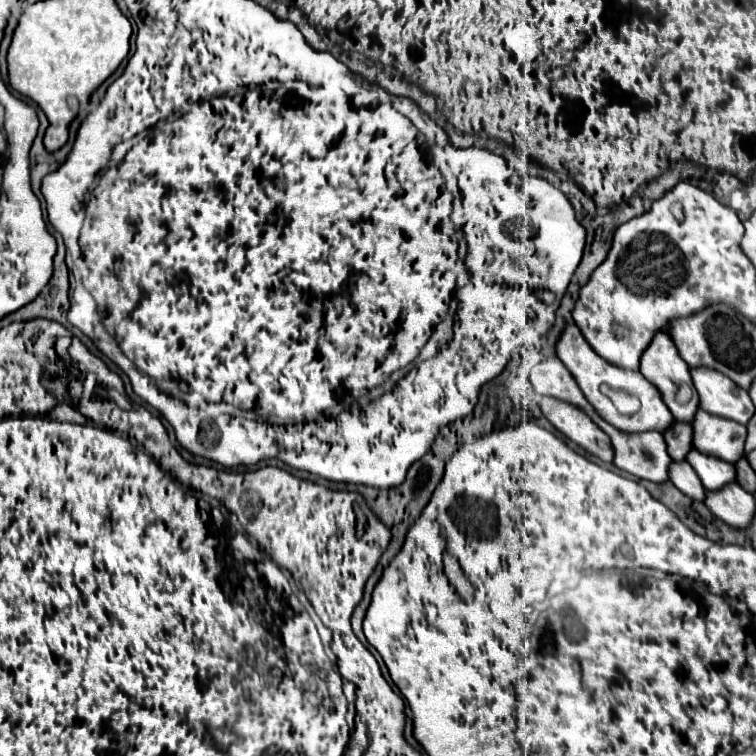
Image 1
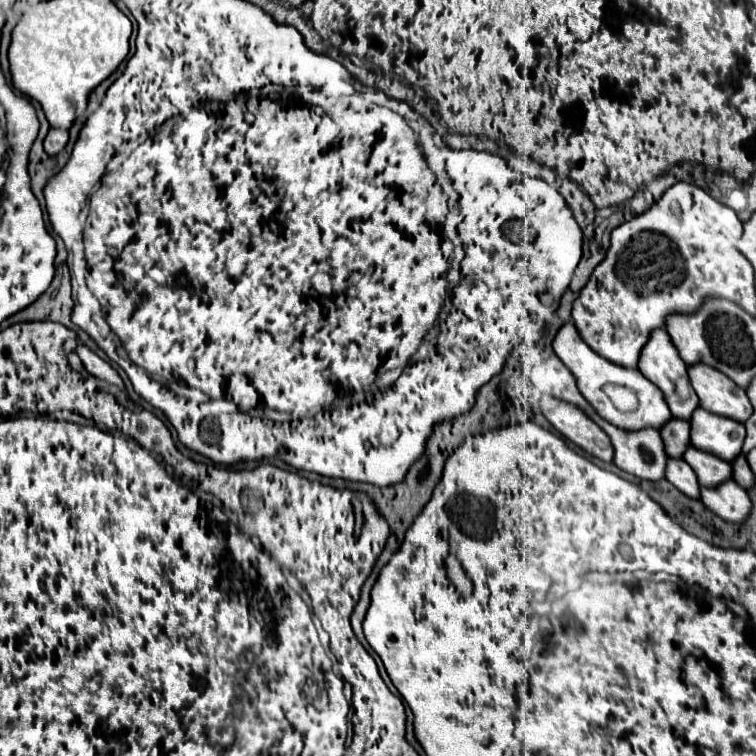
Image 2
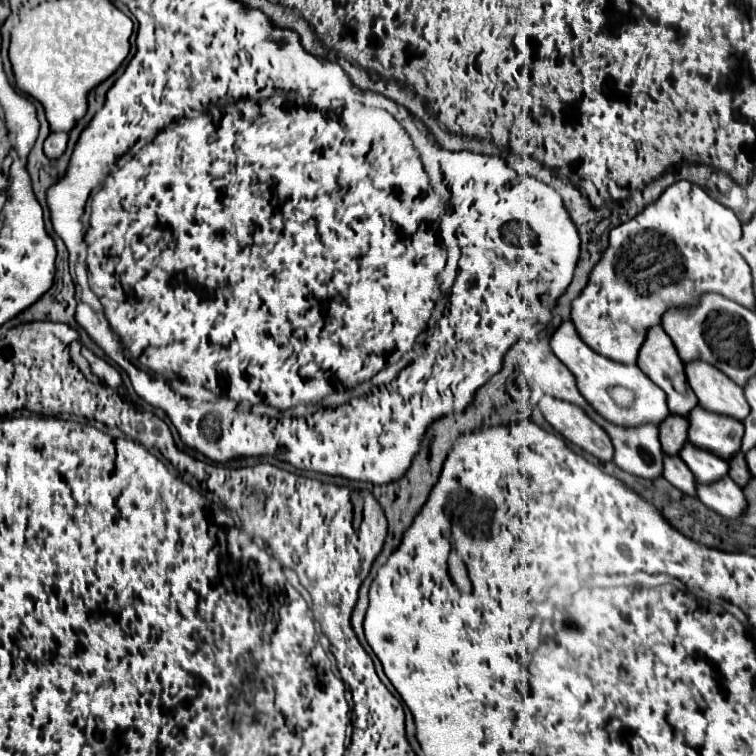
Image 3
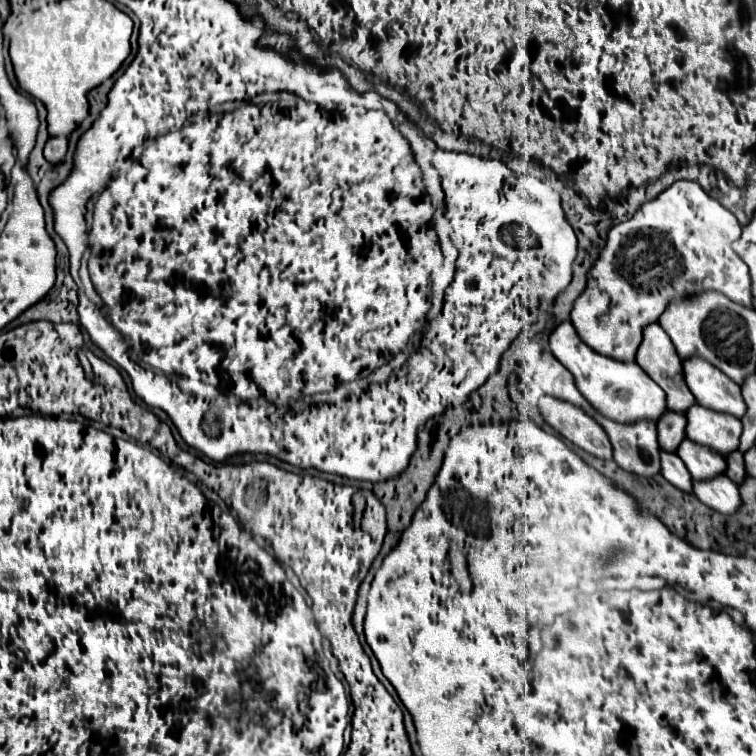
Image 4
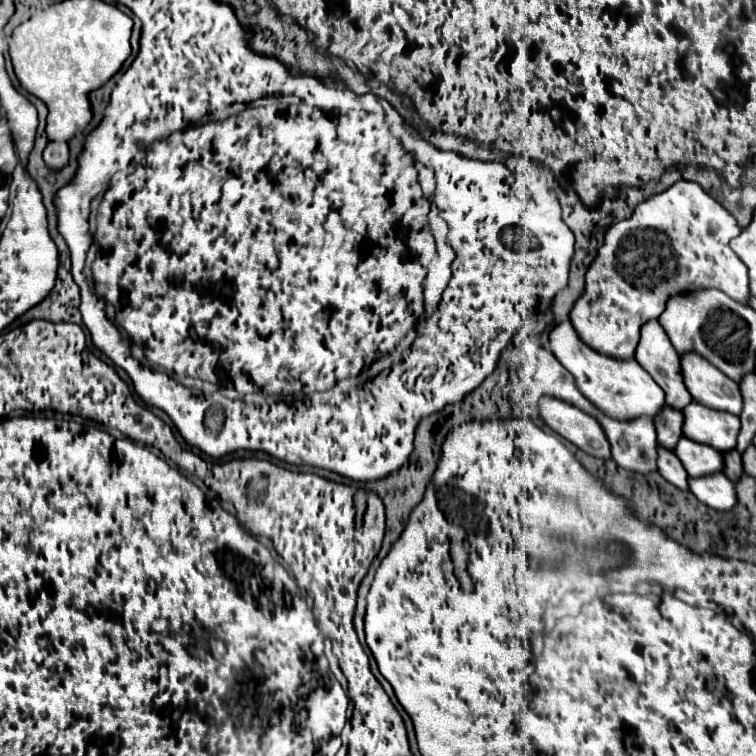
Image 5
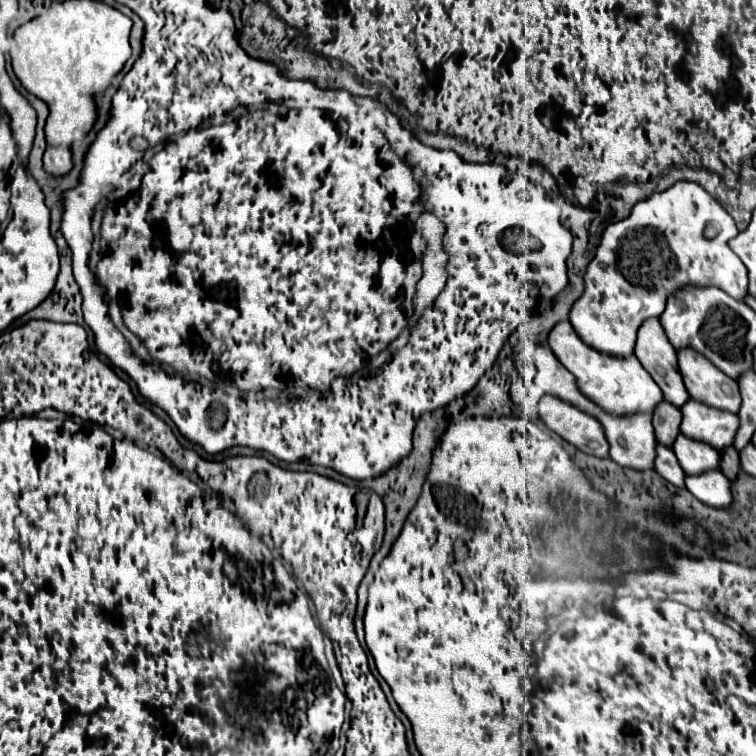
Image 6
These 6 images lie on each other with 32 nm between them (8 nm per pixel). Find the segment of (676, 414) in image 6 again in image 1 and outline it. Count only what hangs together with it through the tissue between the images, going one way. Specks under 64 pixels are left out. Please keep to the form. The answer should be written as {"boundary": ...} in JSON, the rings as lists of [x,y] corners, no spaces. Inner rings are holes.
{"boundary":[[[672,422],[670,428],[664,430],[666,448],[672,460],[682,462],[686,458],[686,452],[692,448],[692,428],[686,422]]]}

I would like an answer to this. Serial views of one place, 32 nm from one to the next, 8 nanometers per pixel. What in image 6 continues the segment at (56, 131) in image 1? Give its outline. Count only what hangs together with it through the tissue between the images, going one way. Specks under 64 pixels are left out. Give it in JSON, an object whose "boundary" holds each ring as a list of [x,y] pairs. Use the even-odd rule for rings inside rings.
{"boundary":[[[48,148],[44,154],[44,170],[52,176],[66,176],[72,170],[72,154],[68,148]]]}

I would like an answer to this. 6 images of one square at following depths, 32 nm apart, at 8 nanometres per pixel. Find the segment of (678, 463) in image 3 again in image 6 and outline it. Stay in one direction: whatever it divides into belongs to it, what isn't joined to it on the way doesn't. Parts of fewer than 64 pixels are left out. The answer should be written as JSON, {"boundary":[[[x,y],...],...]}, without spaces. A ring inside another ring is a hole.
{"boundary":[[[658,444],[656,446],[656,460],[654,460],[654,470],[666,478],[674,486],[684,486],[684,470],[680,468],[674,452],[668,446]]]}

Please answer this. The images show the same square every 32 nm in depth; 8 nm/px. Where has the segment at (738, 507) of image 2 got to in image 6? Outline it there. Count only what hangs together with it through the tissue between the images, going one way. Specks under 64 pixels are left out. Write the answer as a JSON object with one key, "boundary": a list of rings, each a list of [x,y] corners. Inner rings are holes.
{"boundary":[[[720,470],[702,472],[700,476],[686,476],[684,484],[706,506],[728,508],[728,504],[732,502],[730,480],[722,476]]]}

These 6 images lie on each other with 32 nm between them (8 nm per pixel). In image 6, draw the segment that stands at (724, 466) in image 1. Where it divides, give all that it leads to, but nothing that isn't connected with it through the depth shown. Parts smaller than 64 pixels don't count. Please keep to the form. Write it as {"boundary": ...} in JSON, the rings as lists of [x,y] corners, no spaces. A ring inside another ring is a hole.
{"boundary":[[[678,434],[672,450],[680,462],[680,466],[684,468],[686,474],[702,474],[706,470],[716,470],[718,462],[720,462],[720,452],[716,448],[712,448],[710,444],[704,444],[700,440],[692,440],[686,438],[684,434]]]}

